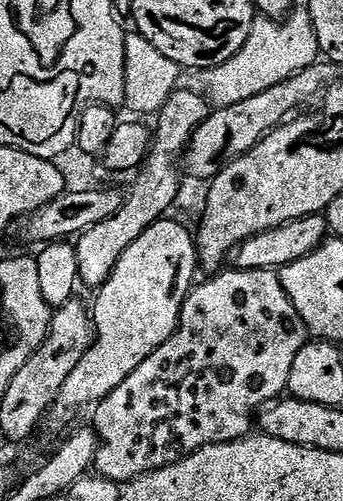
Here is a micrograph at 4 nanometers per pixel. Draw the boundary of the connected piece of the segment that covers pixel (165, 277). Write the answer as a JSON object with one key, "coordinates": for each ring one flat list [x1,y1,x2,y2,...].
{"coordinates":[[170,218,157,219,151,227,144,229,141,237,132,241,128,249,124,249,120,261,116,261,116,269,108,277,105,285,97,288,98,300,92,303,96,328,94,343,88,349,88,353,80,357,80,365,72,369,68,381,64,381,56,401,50,406,48,427,50,423,52,430,58,431,65,423,72,422,77,411,82,411,85,407,93,408,107,399,112,389,124,385,124,381,128,381,131,373,140,369,140,365,144,365,144,361,152,357,152,353,156,353,156,349,160,349,160,345,164,345,164,341,168,341,168,337,172,337,178,330,182,318,182,306,195,282,194,267,197,268,199,262,196,239,191,228,189,231,184,224]]}

